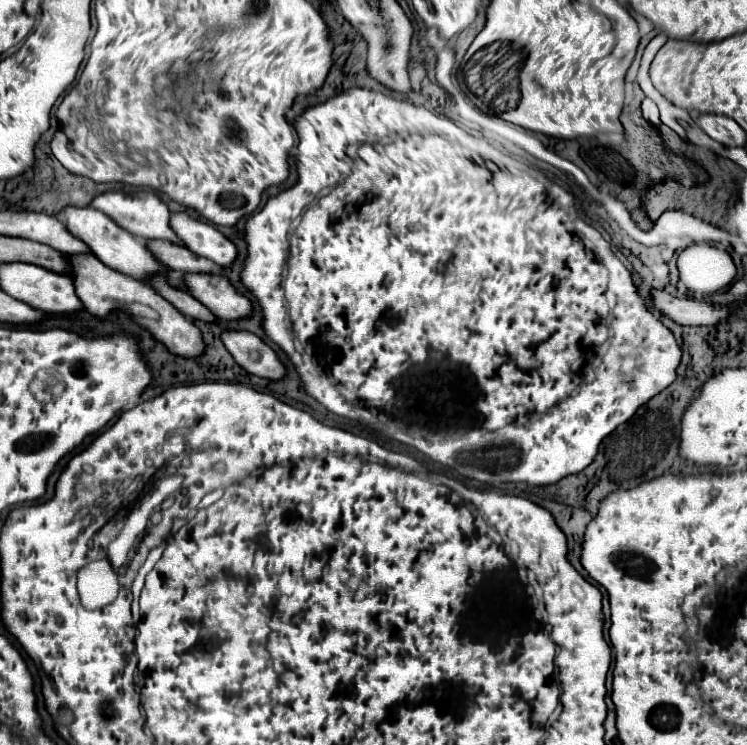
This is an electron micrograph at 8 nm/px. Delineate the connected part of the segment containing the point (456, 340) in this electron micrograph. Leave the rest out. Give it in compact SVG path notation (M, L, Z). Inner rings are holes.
M349 89L345 93L339 93L337 97L327 99L321 105L309 107L297 119L295 127L299 135L299 147L297 147L299 181L291 189L271 197L267 205L247 221L245 241L249 255L245 261L245 269L241 273L241 281L251 289L251 293L255 293L255 297L261 303L265 315L263 329L267 337L273 339L289 355L289 359L293 361L297 373L305 383L307 393L315 397L321 405L325 405L329 411L335 411L341 417L355 419L377 431L383 431L387 437L423 451L433 461L459 471L463 477L471 477L481 483L523 481L529 485L551 485L567 475L583 471L593 461L593 455L597 453L597 447L601 439L605 439L605 435L609 435L621 423L631 419L637 407L641 407L641 403L647 403L647 399L661 393L675 381L677 375L675 369L681 361L681 349L673 333L649 311L647 299L637 291L629 271L613 255L609 243L601 237L601 233L579 217L573 195L547 177L543 183L537 177L543 175L541 171L531 173L529 171L531 167L527 167L519 173L519 161L513 159L513 165L509 165L511 175L499 169L497 177L487 169L485 159L477 159L473 163L473 159L469 159L469 153L465 151L465 149L471 151L471 143L479 145L479 139L471 137L449 119L439 119L431 111L427 115L423 107L415 107L411 101L393 99L383 93L367 89ZM443 137L465 137L465 149L459 143L451 143ZM349 145L365 145L365 147L353 147L355 151L347 155ZM435 169L437 173L441 171L443 181L431 177ZM455 175L459 183L451 183ZM607 289L611 289L611 293L617 299L613 309L609 307L605 297ZM611 311L613 319L607 325L607 315ZM597 331L607 331L609 335L609 340L597 350L598 356L603 356L603 363L595 369L595 381L583 383L581 371L585 365L585 349L599 341Z

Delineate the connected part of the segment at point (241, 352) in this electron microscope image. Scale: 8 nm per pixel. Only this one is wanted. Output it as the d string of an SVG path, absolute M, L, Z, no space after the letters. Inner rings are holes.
M225 331L223 343L247 373L269 381L281 381L287 375L277 353L261 337L247 331Z

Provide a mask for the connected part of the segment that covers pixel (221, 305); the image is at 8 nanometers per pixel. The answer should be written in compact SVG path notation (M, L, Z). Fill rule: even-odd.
M183 275L185 289L223 321L245 319L253 313L251 301L223 275Z

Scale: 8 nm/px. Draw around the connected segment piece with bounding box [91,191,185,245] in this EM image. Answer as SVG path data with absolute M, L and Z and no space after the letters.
M109 191L105 195L99 195L97 199L93 199L91 203L95 209L103 211L105 215L109 215L113 221L121 223L121 227L125 227L129 233L143 237L143 239L165 239L173 245L185 245L177 233L169 227L169 209L167 205L151 191L139 191L139 193L121 193L121 191Z

